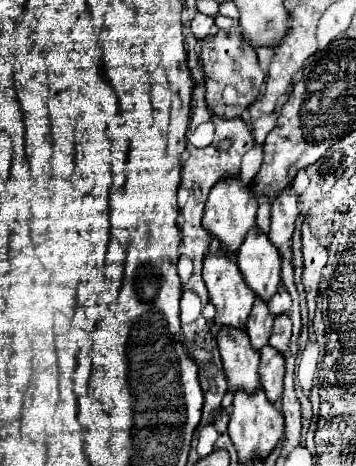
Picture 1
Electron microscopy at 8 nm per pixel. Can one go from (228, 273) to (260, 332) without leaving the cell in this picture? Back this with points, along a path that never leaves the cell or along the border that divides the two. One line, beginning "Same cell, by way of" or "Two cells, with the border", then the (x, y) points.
Two cells, with the border (246, 330), (246, 325), (250, 313), (252, 312), (252, 307), (254, 306), (255, 300), (257, 298)

